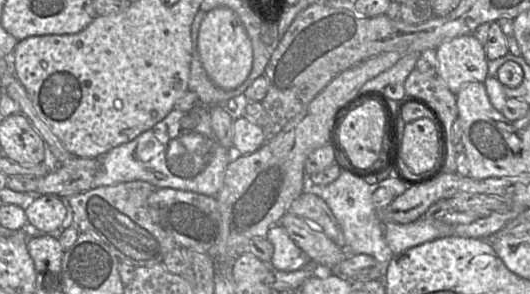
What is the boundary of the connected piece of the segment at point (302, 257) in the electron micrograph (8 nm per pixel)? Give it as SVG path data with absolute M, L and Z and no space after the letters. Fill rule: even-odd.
M280 224L272 226L268 230L266 238L274 247L273 256L269 264L275 269L295 271L311 261Z

